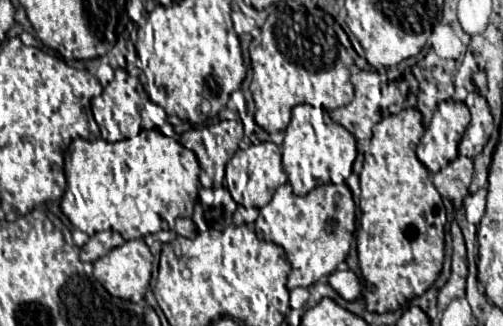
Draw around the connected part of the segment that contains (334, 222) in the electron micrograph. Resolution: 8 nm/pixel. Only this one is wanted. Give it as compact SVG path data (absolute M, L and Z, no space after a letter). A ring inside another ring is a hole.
M333 183L319 185L315 191L299 197L291 191L291 185L281 185L273 199L259 209L259 217L255 221L257 237L263 241L273 241L285 249L285 255L291 263L291 275L287 281L287 289L309 287L319 277L325 277L337 269L341 261L345 261L353 233L355 233L355 203L349 187L337 187Z

